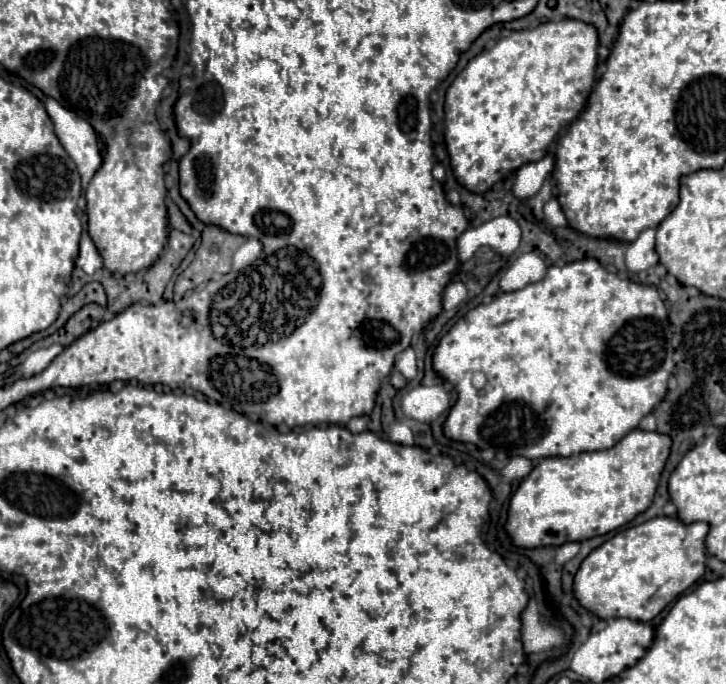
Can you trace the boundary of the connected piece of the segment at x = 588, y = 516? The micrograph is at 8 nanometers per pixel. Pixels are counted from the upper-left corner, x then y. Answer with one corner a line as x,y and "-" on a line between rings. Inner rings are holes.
633,429
607,451
541,459
509,503
507,531
513,543
517,547
563,545
627,525
651,505
669,451
669,435

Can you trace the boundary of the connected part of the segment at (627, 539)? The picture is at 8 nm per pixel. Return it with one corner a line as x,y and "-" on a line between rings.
655,517
607,539
589,553
575,575
577,601
601,619
627,617
651,621
705,573
707,523
683,523
677,517

